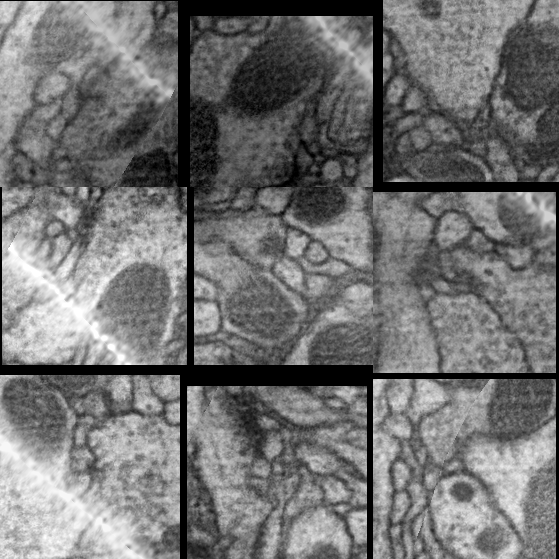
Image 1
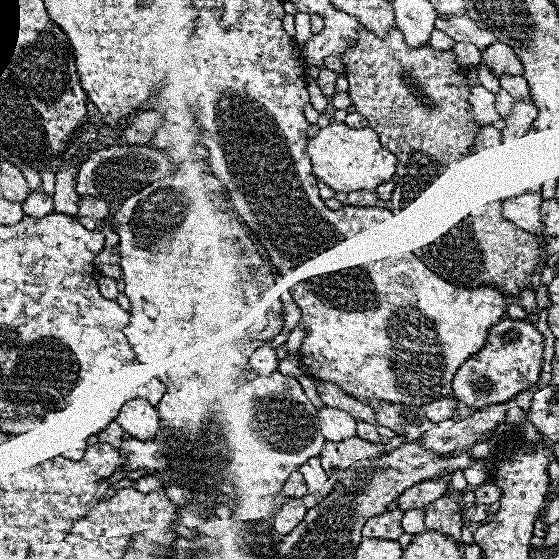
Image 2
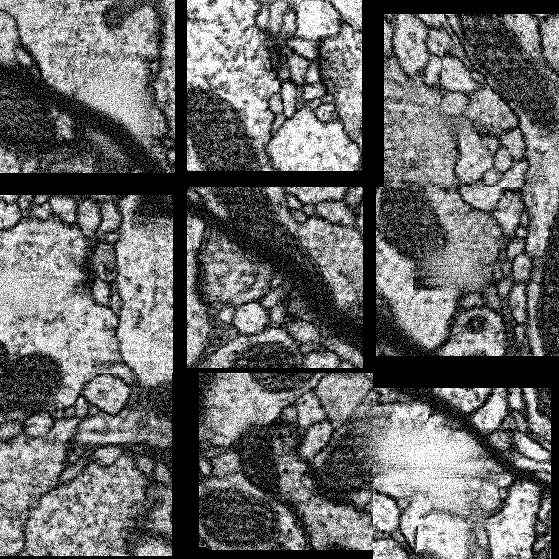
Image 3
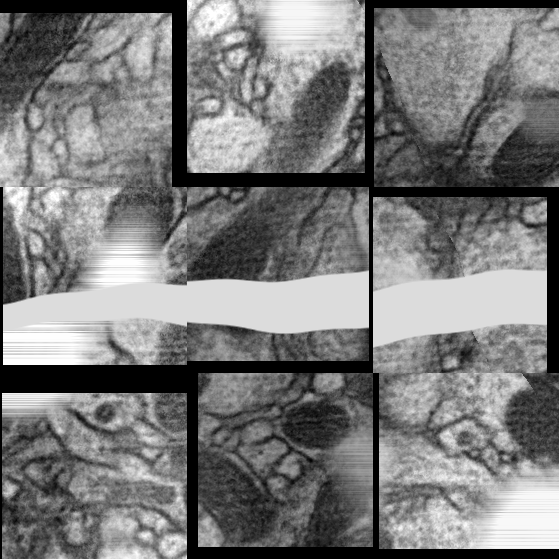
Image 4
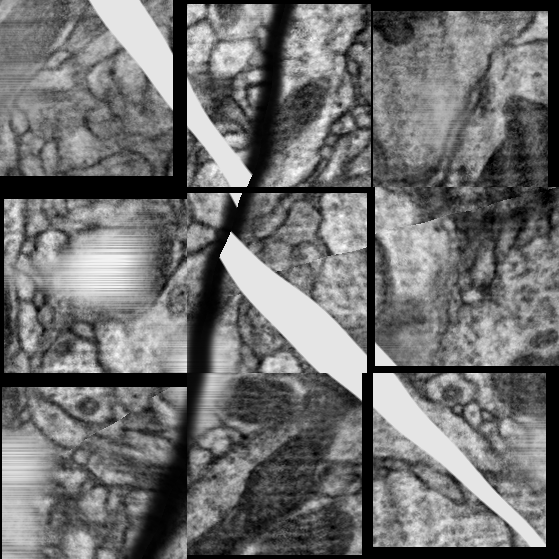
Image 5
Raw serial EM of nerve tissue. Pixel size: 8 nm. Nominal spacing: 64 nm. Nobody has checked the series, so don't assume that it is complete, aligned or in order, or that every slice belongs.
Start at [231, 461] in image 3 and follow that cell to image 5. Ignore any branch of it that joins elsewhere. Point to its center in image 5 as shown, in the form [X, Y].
[335, 484]

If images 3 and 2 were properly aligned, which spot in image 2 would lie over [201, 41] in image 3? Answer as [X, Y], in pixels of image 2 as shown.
[231, 38]

